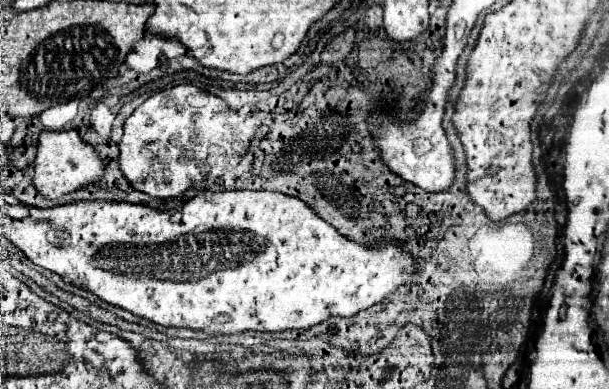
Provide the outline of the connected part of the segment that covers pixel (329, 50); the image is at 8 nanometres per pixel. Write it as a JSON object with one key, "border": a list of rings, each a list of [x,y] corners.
{"border":[[[347,29],[345,33],[333,37],[327,43],[327,47],[321,53],[321,63],[331,63],[331,61],[345,59],[347,53],[353,49],[353,45],[355,45],[355,31],[353,29]]]}

